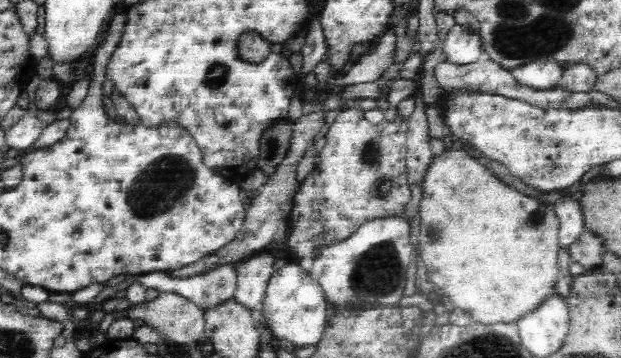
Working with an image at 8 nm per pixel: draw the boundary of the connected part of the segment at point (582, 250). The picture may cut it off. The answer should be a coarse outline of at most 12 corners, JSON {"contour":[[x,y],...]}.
{"contour":[[585,230],[567,251],[586,270],[602,266],[603,240]]}

